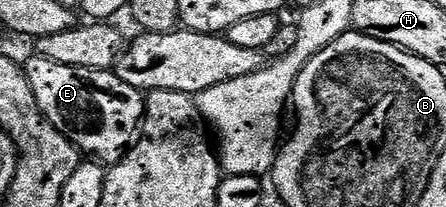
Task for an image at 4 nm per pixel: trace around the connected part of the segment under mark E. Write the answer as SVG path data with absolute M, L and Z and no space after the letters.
M31 56L30 61L25 61L24 71L32 86L32 94L48 123L73 142L79 153L91 152L94 158L118 158L133 145L146 115L143 89L128 86L128 82L124 82L114 70L64 66L52 62L47 56Z

